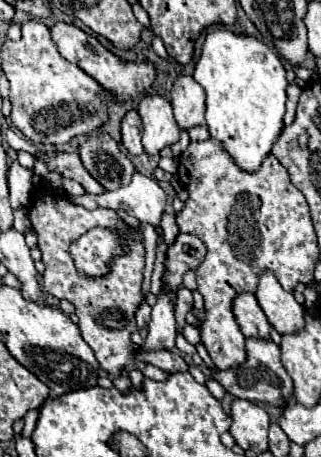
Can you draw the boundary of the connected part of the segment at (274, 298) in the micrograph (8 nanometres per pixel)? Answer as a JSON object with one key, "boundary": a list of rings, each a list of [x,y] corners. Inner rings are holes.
{"boundary":[[[261,274],[255,296],[269,324],[279,334],[297,334],[305,328],[305,308],[297,304],[291,292],[285,292],[281,288],[273,274]]]}

